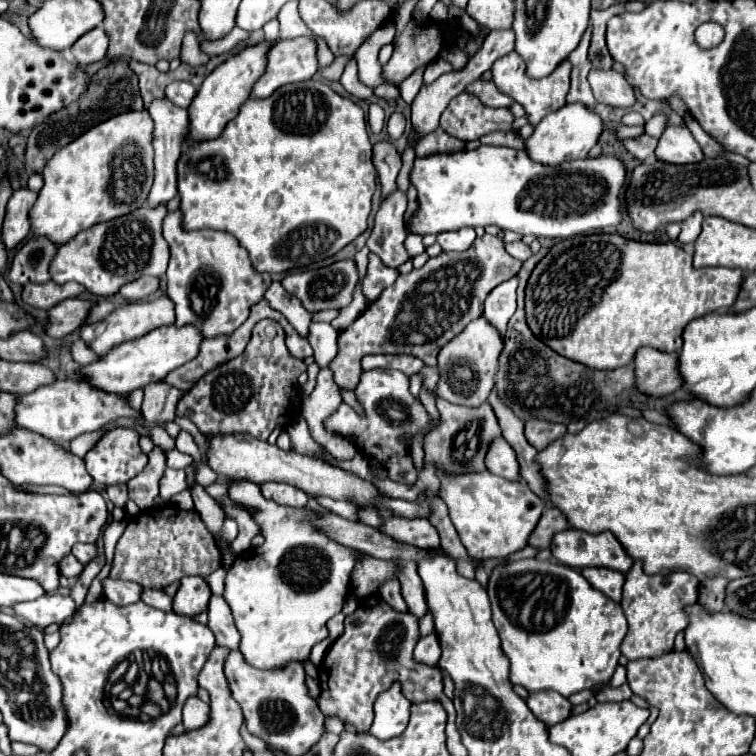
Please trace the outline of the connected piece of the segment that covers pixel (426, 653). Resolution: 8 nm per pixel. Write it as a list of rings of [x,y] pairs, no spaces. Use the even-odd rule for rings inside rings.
[[[432,633],[424,639],[418,641],[416,649],[414,649],[414,661],[416,663],[422,663],[422,665],[428,665],[428,667],[434,667],[440,659],[440,647],[438,647],[438,635]]]

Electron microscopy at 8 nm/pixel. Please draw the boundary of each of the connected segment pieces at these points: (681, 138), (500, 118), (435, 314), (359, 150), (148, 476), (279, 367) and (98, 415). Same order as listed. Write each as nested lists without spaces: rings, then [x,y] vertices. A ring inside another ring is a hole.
[[[682,125],[682,127],[664,129],[664,133],[658,139],[656,159],[662,163],[688,165],[688,163],[700,163],[704,155],[698,143],[694,143],[694,137],[690,135],[690,131],[686,131],[686,125]]]
[[[468,93],[456,95],[440,117],[440,127],[462,141],[474,141],[492,131],[508,131],[514,117],[508,109],[482,107],[478,99]]]
[[[484,235],[476,237],[472,247],[462,253],[440,253],[422,269],[400,275],[394,285],[386,287],[382,295],[370,303],[364,313],[338,333],[338,355],[330,363],[334,367],[334,381],[354,391],[362,375],[362,357],[374,353],[406,353],[418,355],[426,365],[436,365],[438,351],[452,341],[464,327],[482,315],[484,299],[502,281],[514,277],[522,261],[506,253],[502,239]]]
[[[302,81],[302,83],[292,83],[284,85],[278,91],[274,91],[266,99],[248,99],[238,117],[232,119],[220,137],[208,139],[202,143],[196,143],[194,147],[186,147],[178,159],[176,165],[178,171],[178,195],[180,195],[180,211],[182,211],[182,229],[184,231],[196,231],[196,229],[222,229],[232,233],[240,245],[248,251],[250,261],[258,273],[286,273],[290,269],[306,267],[310,263],[322,261],[326,257],[332,257],[338,253],[342,247],[346,247],[350,241],[354,241],[360,233],[366,231],[366,221],[370,215],[370,203],[372,195],[376,191],[376,169],[372,165],[372,145],[366,133],[366,119],[364,111],[352,103],[346,97],[340,97],[334,93],[328,85],[320,81]]]
[[[154,447],[154,451],[148,455],[148,465],[144,471],[130,479],[128,483],[128,497],[140,507],[140,511],[150,511],[154,507],[154,499],[158,497],[158,481],[164,475],[166,469],[166,457],[160,447]]]
[[[264,319],[254,327],[246,351],[238,359],[206,373],[188,393],[184,393],[176,413],[188,417],[202,433],[242,431],[266,441],[278,425],[288,427],[300,415],[298,375],[304,371],[304,361],[288,355],[280,323]]]
[[[66,379],[66,381],[54,381],[50,385],[42,385],[34,389],[32,393],[18,395],[16,407],[14,407],[14,423],[18,427],[26,427],[34,433],[40,433],[56,443],[68,445],[70,439],[98,431],[98,427],[110,423],[110,419],[126,417],[126,415],[138,415],[140,411],[134,411],[124,397],[118,395],[104,395],[104,391],[94,391],[84,379]]]

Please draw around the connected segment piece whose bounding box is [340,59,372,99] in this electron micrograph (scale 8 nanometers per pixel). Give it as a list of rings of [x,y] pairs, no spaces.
[[[354,59],[346,65],[340,83],[342,83],[342,87],[344,87],[350,95],[354,95],[354,97],[358,97],[358,99],[370,99],[370,97],[372,97],[372,89],[366,87],[366,85],[362,85],[360,79],[358,79],[358,71],[356,71],[356,61],[354,61]]]

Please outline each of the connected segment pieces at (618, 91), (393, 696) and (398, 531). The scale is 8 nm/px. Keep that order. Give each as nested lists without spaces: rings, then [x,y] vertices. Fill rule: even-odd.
[[[592,69],[588,81],[598,103],[630,109],[636,101],[636,95],[632,87],[626,83],[624,75],[614,69]]]
[[[398,685],[382,691],[374,703],[374,723],[370,733],[378,739],[392,739],[402,735],[410,717],[410,701],[400,693]]]
[[[394,515],[392,519],[388,519],[386,523],[382,523],[378,527],[380,533],[392,537],[398,543],[406,543],[406,545],[414,545],[420,549],[426,547],[438,547],[440,539],[438,539],[438,531],[432,527],[432,523],[424,517],[414,517],[414,519],[406,519],[406,517],[398,517]]]

